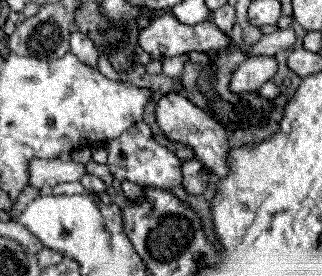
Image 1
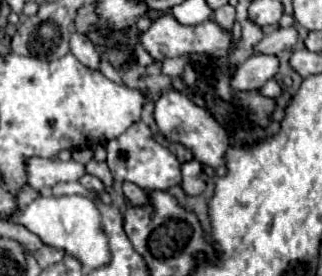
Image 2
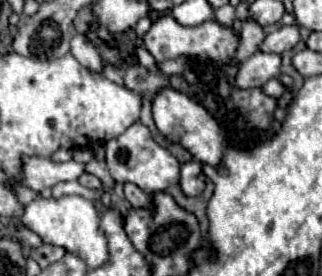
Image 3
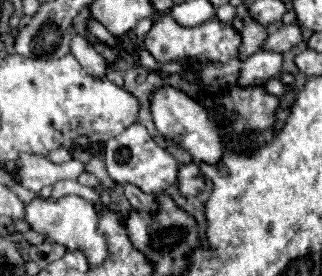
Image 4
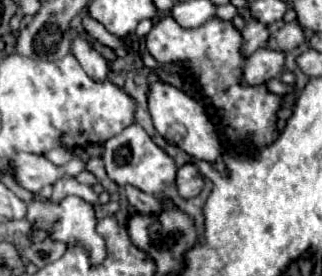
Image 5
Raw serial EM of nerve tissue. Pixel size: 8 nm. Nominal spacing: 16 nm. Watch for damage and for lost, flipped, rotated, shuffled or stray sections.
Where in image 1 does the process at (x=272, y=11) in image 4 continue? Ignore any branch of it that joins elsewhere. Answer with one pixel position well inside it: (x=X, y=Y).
(x=265, y=12)

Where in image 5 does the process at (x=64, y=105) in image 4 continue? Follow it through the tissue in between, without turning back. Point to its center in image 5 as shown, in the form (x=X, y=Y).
(x=43, y=105)

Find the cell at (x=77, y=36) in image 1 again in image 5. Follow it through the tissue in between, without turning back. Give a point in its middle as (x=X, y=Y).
(x=99, y=71)

